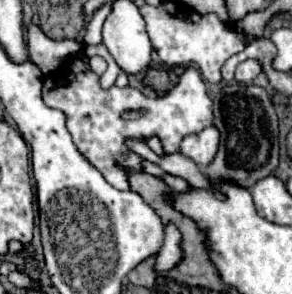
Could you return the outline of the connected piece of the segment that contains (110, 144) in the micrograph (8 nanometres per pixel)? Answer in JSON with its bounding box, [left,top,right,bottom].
[42,55,212,191]

